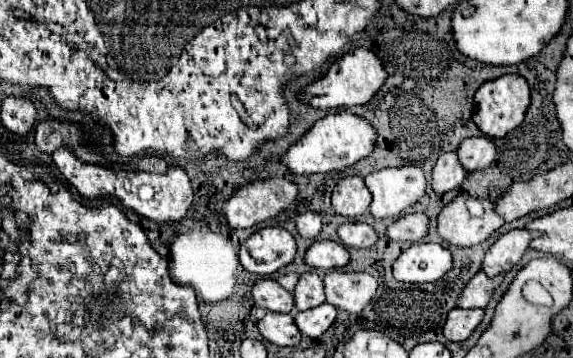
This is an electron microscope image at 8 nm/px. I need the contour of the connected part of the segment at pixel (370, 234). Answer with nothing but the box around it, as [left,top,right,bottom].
[337,222,379,248]

